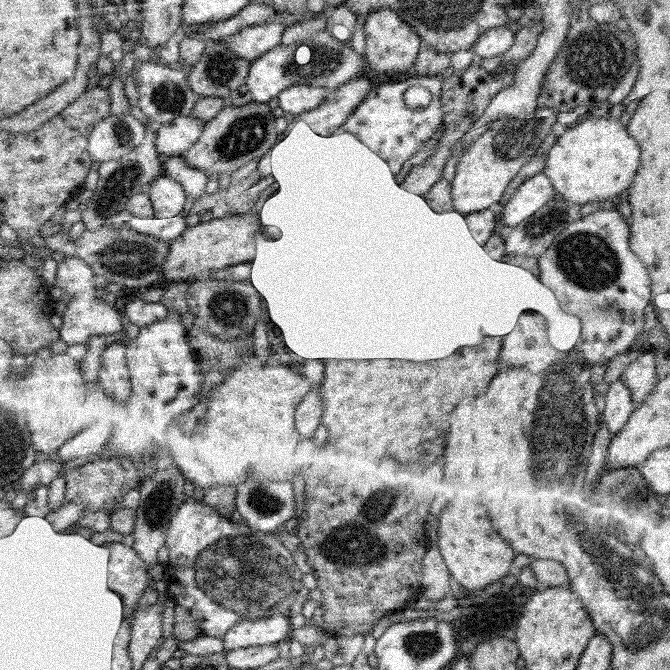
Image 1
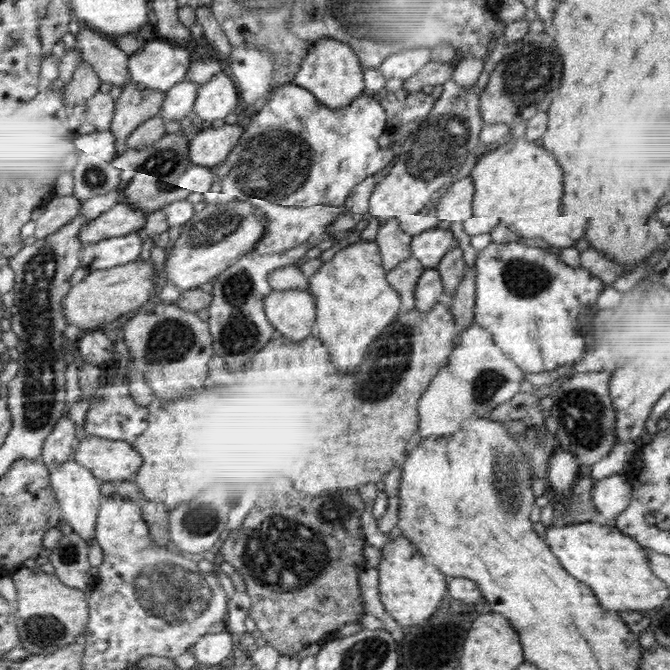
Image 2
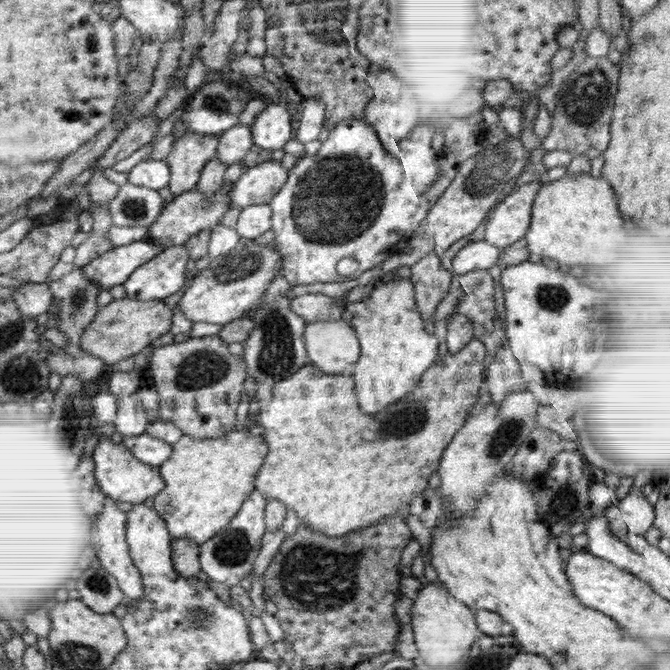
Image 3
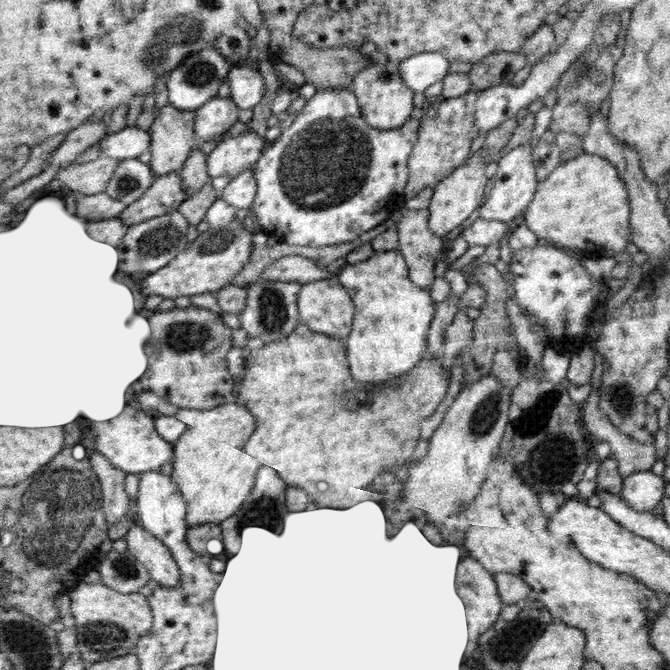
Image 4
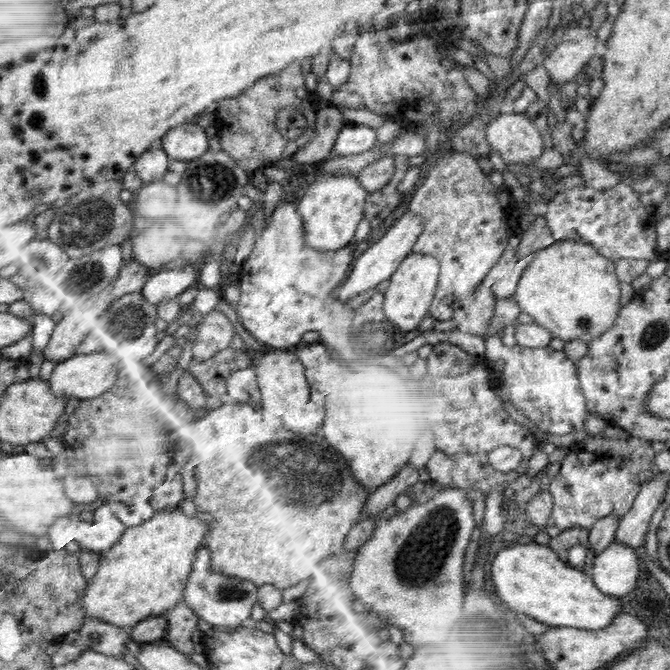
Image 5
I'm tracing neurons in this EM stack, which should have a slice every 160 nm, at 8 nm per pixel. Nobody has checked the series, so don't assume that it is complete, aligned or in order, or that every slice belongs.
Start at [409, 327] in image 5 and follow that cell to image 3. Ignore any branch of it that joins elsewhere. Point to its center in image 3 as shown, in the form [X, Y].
[480, 182]

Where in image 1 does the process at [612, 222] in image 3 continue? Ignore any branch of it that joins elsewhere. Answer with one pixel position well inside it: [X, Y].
[594, 162]

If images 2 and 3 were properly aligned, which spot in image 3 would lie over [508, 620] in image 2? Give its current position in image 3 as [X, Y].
[537, 652]

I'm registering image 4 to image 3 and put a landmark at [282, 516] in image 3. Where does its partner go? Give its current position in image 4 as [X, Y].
[303, 488]

